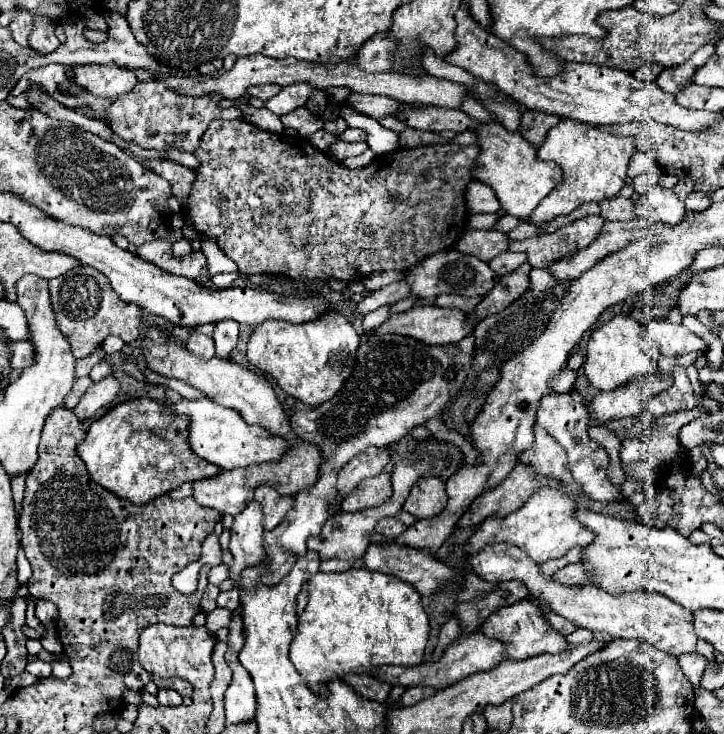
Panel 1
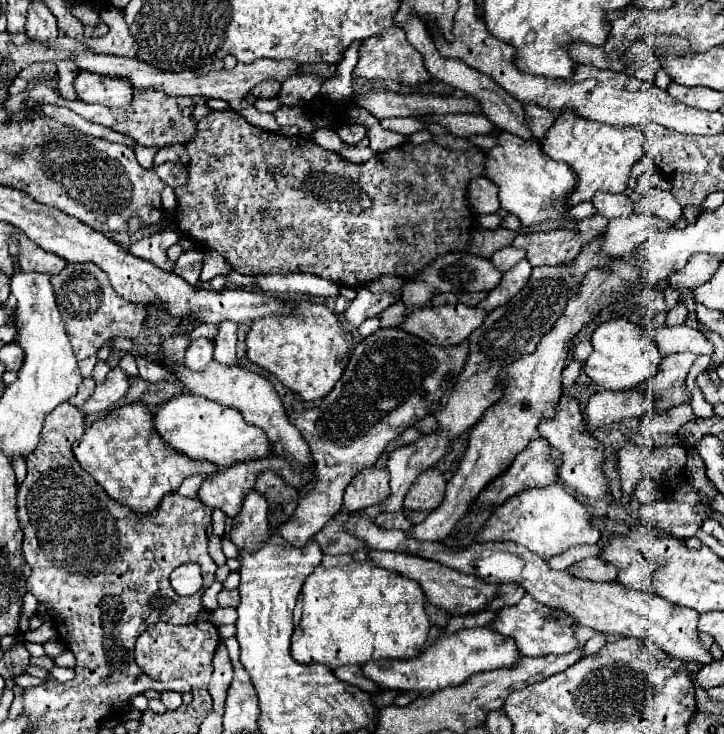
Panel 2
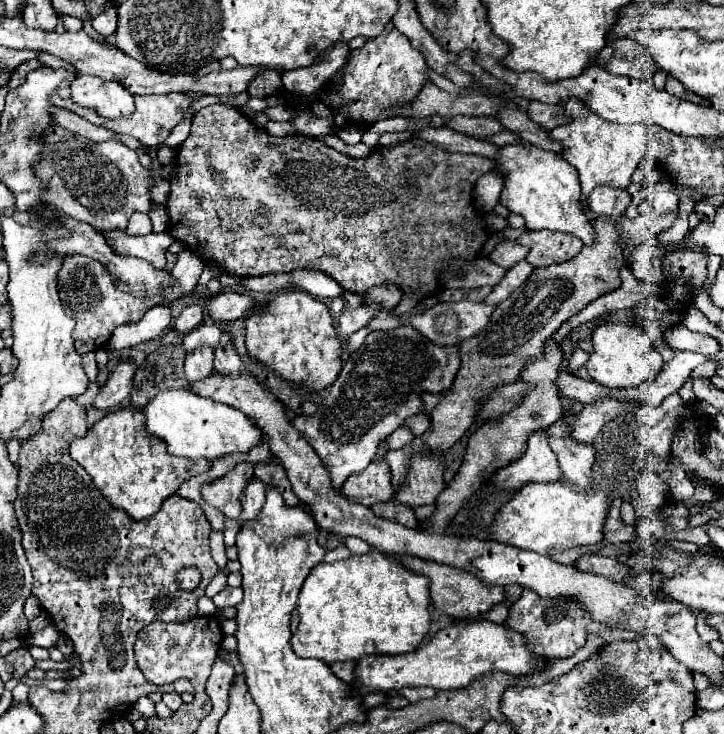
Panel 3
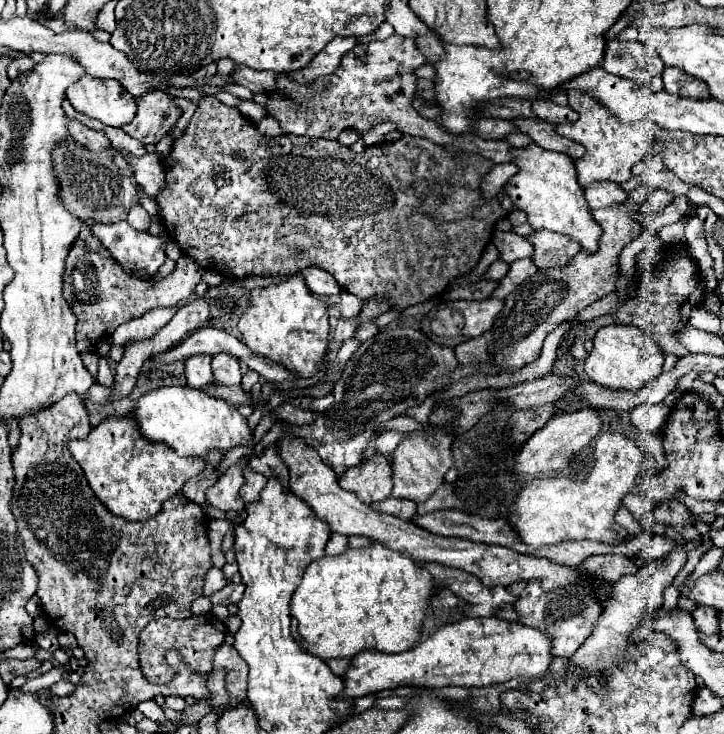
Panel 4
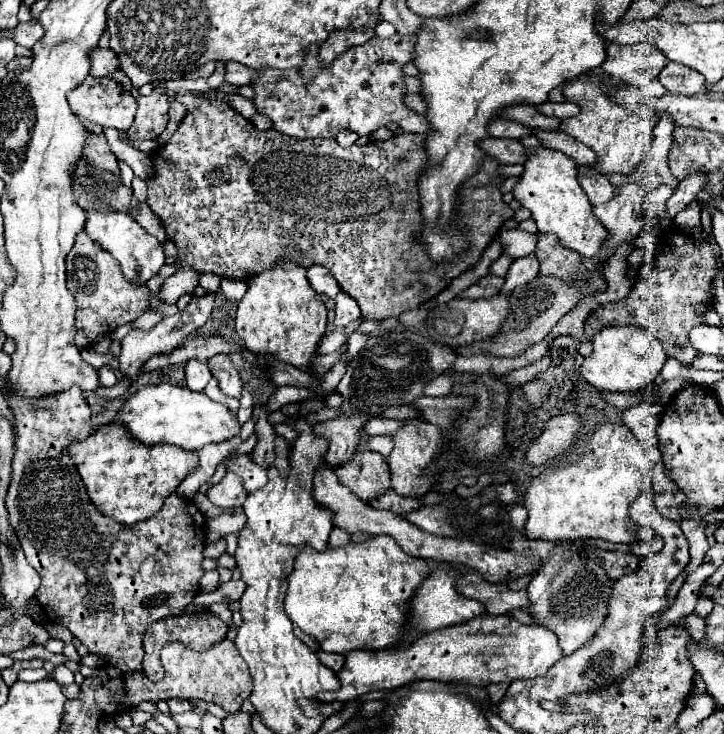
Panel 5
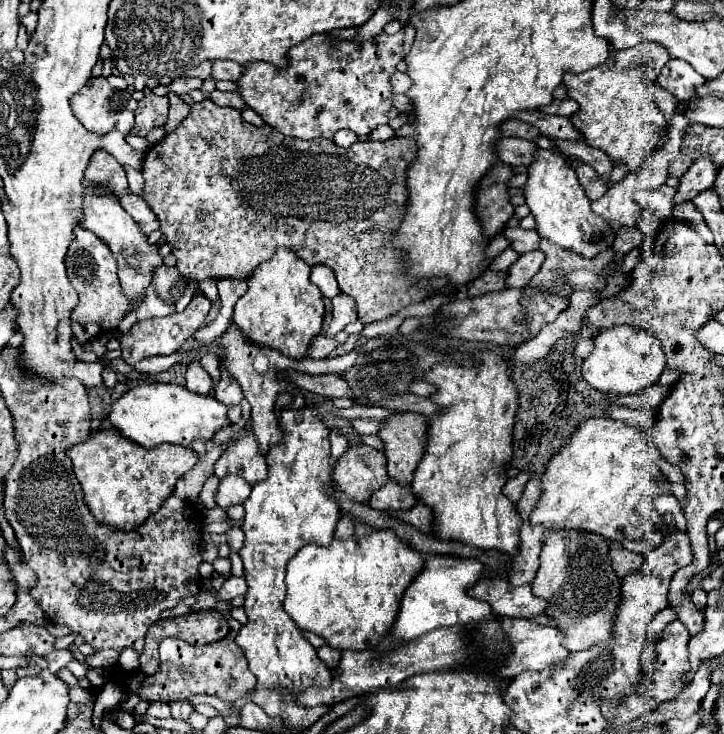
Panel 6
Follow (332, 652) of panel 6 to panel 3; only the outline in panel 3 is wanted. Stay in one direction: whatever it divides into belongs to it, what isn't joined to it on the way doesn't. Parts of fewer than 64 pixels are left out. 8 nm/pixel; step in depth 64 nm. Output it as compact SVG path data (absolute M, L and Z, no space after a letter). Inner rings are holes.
M334 662L330 668L332 668L332 672L334 672L340 680L344 680L344 682L348 682L348 684L356 682L356 676L354 676L356 662Z

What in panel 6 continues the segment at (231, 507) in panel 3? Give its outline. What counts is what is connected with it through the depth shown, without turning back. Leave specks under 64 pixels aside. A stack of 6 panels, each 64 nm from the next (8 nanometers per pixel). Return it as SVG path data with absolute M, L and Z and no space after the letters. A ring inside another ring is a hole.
M226 476L220 480L220 486L216 490L216 504L220 508L228 508L234 504L242 504L250 496L250 484L240 476Z

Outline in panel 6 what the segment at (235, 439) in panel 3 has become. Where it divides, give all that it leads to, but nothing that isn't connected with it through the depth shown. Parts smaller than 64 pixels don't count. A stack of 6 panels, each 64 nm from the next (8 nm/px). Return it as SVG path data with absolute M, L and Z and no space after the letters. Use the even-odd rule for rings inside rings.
M144 384L130 392L126 392L120 400L114 402L110 422L114 428L122 432L128 440L144 446L154 448L158 444L178 444L190 446L194 440L208 442L216 436L218 430L230 426L226 416L226 406L218 400L202 394L194 394L184 386L176 384Z

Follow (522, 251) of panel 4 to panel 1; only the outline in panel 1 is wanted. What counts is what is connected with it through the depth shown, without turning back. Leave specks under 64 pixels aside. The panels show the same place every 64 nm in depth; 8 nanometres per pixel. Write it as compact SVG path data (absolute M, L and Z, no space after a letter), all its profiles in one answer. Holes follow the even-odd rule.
M502 252L494 260L490 260L490 268L498 276L506 276L506 274L518 270L518 266L522 266L524 262L526 262L526 254L522 254L522 252Z

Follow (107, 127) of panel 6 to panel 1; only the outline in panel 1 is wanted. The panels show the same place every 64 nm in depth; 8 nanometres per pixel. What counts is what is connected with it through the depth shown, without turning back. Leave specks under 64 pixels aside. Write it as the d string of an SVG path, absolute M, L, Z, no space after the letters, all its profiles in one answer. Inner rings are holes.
M82 64L72 66L74 80L86 88L94 96L104 98L120 98L136 86L134 74L130 70L122 70L118 66L98 66L98 64Z

